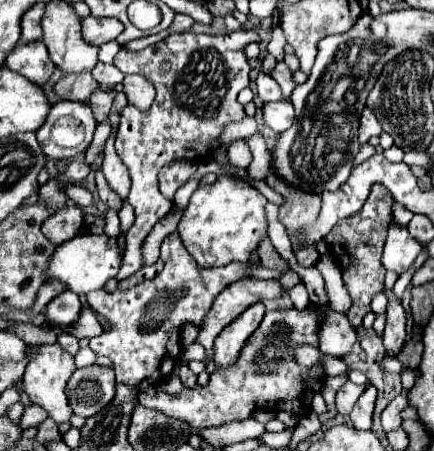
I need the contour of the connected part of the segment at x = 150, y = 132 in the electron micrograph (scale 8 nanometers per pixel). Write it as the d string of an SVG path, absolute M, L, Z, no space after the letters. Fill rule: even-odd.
M191 31L169 35L167 39L141 51L121 51L113 65L123 73L141 73L157 89L157 97L147 111L125 107L121 113L115 149L131 175L131 193L127 201L135 209L135 223L127 231L127 251L117 279L125 279L141 269L141 243L153 225L165 217L173 203L159 191L159 171L175 161L207 161L211 145L219 139L227 123L245 117L243 105L237 101L241 89L249 85L249 63L243 47L259 41L255 31L235 31L227 35L197 35Z

